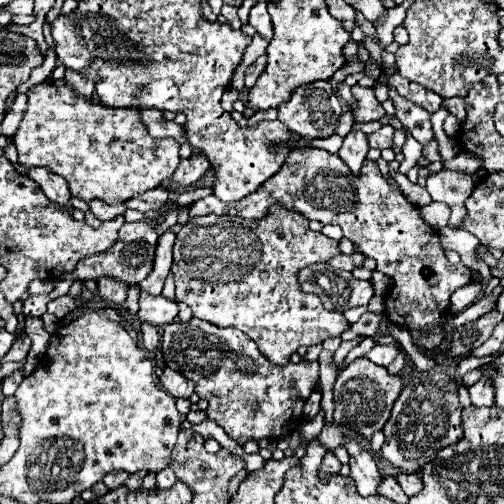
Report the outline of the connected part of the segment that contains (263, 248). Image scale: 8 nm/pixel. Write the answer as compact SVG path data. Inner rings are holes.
M279 204L261 220L245 220L237 216L217 216L207 214L201 218L191 218L177 232L173 246L173 278L175 278L175 296L179 302L185 302L195 318L207 320L215 326L231 326L243 330L267 356L267 360L285 366L293 352L299 346L315 346L331 336L341 336L349 328L347 320L339 312L329 312L323 308L321 300L315 294L299 290L297 270L309 264L327 262L339 254L337 240L325 238L321 232L309 228L309 220L299 212L285 210Z

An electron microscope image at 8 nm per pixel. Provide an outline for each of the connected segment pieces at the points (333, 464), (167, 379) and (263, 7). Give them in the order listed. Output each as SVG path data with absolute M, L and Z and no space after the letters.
M327 452L323 458L323 464L319 468L319 476L323 476L323 480L327 480L327 476L339 474L339 470L341 470L341 462L331 452Z
M171 368L163 370L159 382L161 382L163 390L167 394L171 394L173 398L189 398L193 394L193 384L185 376L181 376L179 372L175 372Z
M259 2L255 8L251 8L249 14L249 24L255 26L255 30L269 42L273 38L273 24L271 24L271 16L267 12L267 4Z

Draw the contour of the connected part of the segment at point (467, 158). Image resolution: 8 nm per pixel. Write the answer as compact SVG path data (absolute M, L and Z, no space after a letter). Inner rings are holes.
M459 152L453 160L443 162L443 170L455 170L455 172L467 172L467 174L475 174L475 170L479 170L481 166L483 166L483 160L467 152Z

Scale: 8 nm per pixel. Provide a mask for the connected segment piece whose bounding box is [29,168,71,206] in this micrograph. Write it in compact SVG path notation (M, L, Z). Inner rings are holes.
M31 168L29 178L35 180L41 186L41 190L47 194L47 198L51 198L51 202L55 202L57 206L65 206L69 202L71 194L65 178L49 172L47 168Z

